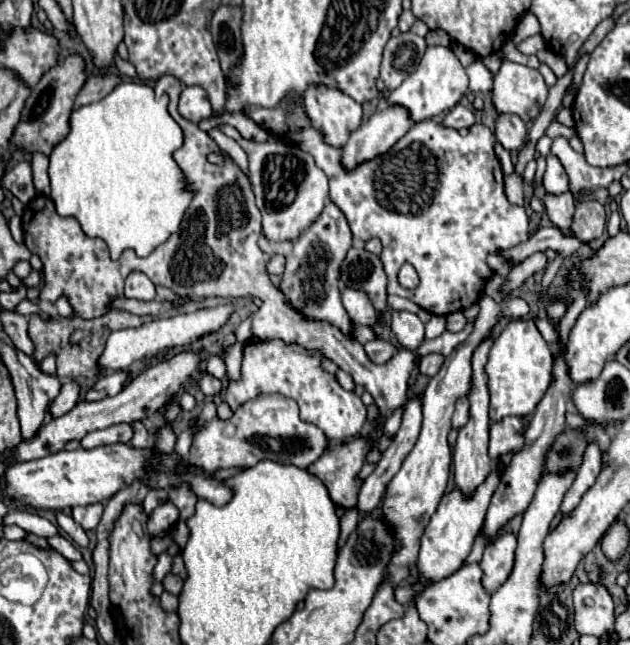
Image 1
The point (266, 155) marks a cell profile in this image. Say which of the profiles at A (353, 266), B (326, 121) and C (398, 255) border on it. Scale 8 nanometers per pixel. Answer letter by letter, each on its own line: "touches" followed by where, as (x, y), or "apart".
A: apart
B: apart
C: touches (312, 158)

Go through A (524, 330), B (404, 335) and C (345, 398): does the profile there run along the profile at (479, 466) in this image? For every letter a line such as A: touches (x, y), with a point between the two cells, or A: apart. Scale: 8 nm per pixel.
A: touches (486, 383)
B: apart
C: apart

